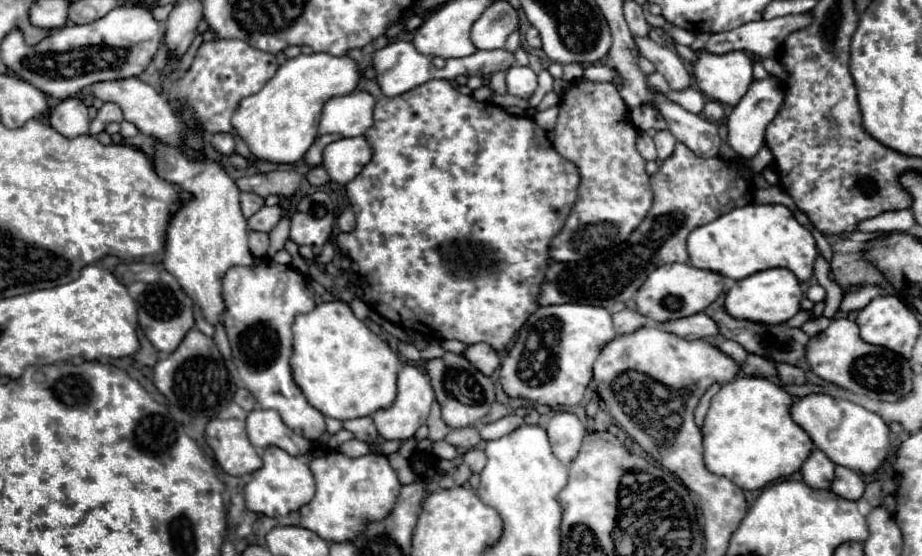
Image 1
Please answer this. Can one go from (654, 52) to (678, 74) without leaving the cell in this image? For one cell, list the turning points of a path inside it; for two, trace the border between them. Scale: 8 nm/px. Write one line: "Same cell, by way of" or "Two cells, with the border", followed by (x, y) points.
Same cell, by way of (669, 61)

